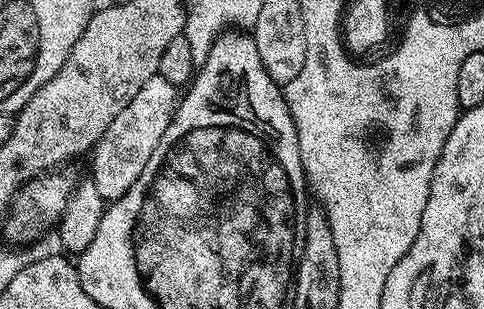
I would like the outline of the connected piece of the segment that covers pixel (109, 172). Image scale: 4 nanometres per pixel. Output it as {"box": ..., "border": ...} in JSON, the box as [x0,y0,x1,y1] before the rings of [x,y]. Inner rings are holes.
{"box":[90,75,177,203],"border":[[[157,75],[142,83],[138,95],[134,95],[134,99],[130,99],[130,103],[126,103],[126,107],[114,118],[114,123],[106,127],[99,143],[90,153],[90,179],[94,187],[98,187],[98,195],[102,195],[106,203],[117,201],[134,187],[134,179],[142,175],[142,167],[150,163],[150,155],[154,155],[158,143],[164,140],[166,127],[170,127],[177,104],[177,86],[166,83],[166,79]]]}

